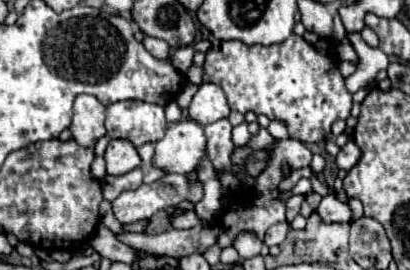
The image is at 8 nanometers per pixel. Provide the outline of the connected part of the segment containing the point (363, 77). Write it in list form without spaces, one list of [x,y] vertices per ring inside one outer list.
[[[348,34],[348,40],[354,46],[354,50],[358,52],[358,68],[356,68],[356,72],[348,76],[348,78],[344,78],[346,88],[354,94],[360,88],[364,88],[368,82],[372,82],[380,70],[388,68],[388,56],[380,48],[370,48],[360,38],[360,34]]]

